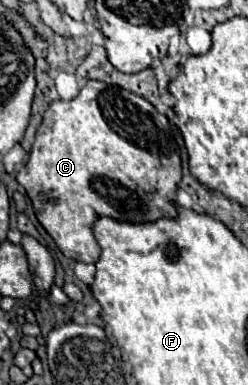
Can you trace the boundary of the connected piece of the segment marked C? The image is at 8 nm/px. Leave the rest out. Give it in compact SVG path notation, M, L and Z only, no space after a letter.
M88 80L74 100L56 100L48 106L44 120L36 130L30 158L18 172L16 180L24 186L38 222L54 238L60 252L78 262L96 262L100 246L92 236L94 220L98 216L112 216L116 220L152 222L176 216L172 202L176 200L180 176L180 152L172 138L168 118L156 112L156 108L142 96L100 80Z

